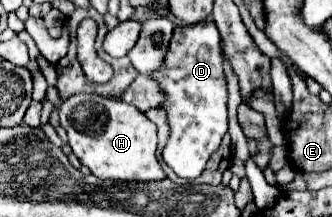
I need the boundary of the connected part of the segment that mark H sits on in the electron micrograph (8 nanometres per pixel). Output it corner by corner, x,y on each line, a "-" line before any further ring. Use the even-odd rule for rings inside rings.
74,94
60,104
60,124
68,132
72,152
94,176
122,182
152,182
166,178
156,158
156,126
132,104
98,94

